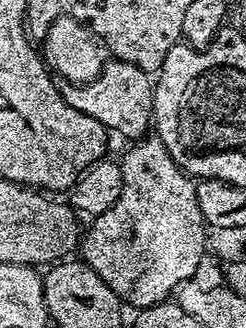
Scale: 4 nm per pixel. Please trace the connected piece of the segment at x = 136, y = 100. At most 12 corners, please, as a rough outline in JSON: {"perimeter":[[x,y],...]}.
{"perimeter":[[113,58],[67,106],[136,142],[151,128],[150,73]]}

